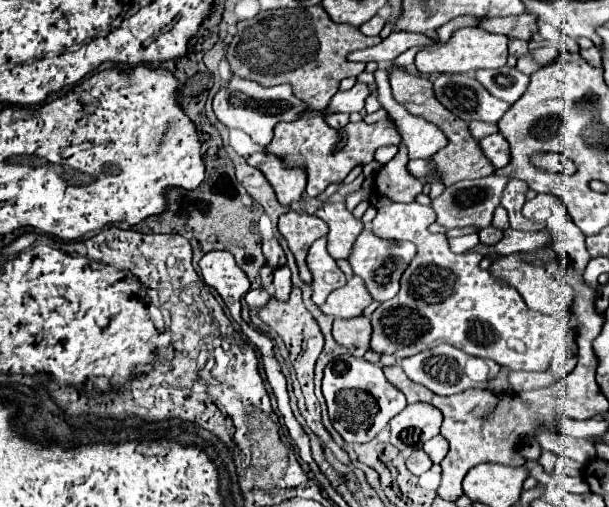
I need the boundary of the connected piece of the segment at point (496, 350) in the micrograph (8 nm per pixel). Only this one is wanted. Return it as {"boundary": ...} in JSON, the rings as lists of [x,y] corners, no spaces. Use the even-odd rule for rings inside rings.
{"boundary":[[[417,202],[377,208],[373,232],[381,240],[411,240],[417,246],[417,254],[403,272],[399,294],[379,304],[371,316],[371,350],[407,358],[437,342],[445,342],[471,356],[495,360],[509,370],[545,370],[559,338],[567,330],[577,328],[577,318],[561,320],[529,310],[517,288],[497,280],[489,270],[479,266],[483,258],[479,252],[453,254],[445,234],[431,234],[427,230],[431,222],[435,222],[433,208]]]}

